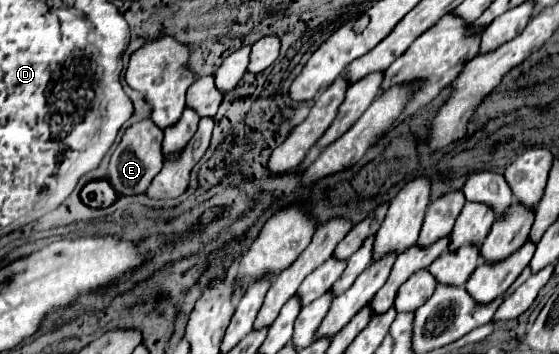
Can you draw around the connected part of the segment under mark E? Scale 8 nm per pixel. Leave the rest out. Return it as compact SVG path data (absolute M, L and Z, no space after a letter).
M150 118L136 126L130 126L124 132L120 144L116 146L116 150L110 158L110 166L108 166L108 182L112 184L112 188L116 190L118 196L136 196L136 194L146 192L146 188L150 186L154 176L164 166L162 150L160 150L162 136L164 136L164 132L160 128L154 128L154 122Z

